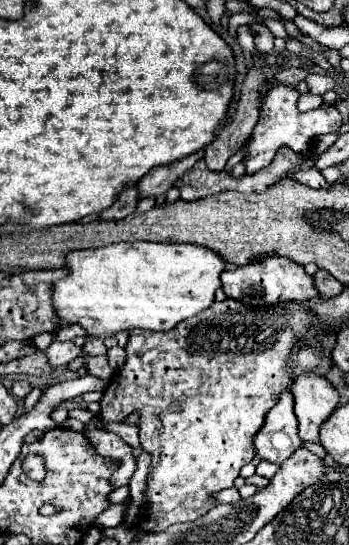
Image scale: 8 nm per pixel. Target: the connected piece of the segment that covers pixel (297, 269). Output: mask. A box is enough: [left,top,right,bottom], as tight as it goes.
[221,255,319,305]

